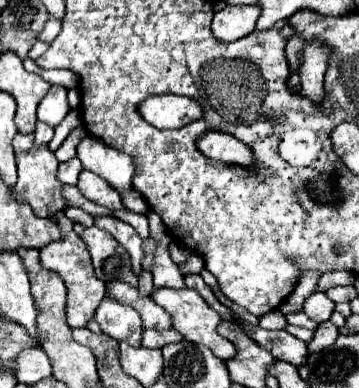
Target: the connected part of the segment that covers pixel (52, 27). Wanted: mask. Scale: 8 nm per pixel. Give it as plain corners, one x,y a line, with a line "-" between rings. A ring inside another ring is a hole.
50,17
48,21
46,21
46,27
44,27
44,31
40,33
40,41
46,41
46,43
50,43
58,33
60,33
60,29
62,29
62,21
60,19
54,19
54,17

